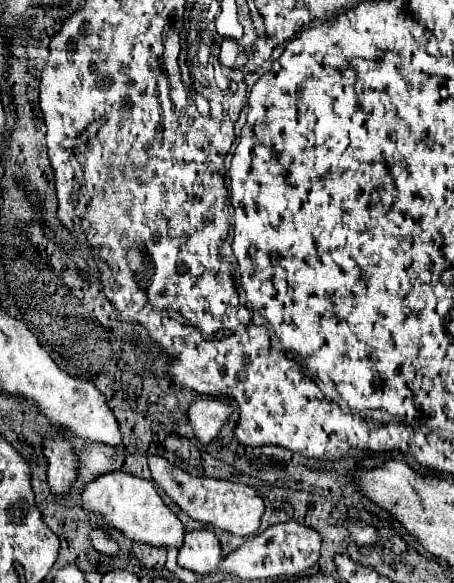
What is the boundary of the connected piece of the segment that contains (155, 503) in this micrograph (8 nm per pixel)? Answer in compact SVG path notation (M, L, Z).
M115 471L103 477L97 477L95 481L87 483L81 491L81 507L87 513L93 513L97 517L97 523L111 531L123 533L127 539L137 543L149 543L157 547L181 547L183 543L183 525L177 519L177 515L163 503L161 495L153 487L153 481L135 477L125 471Z

